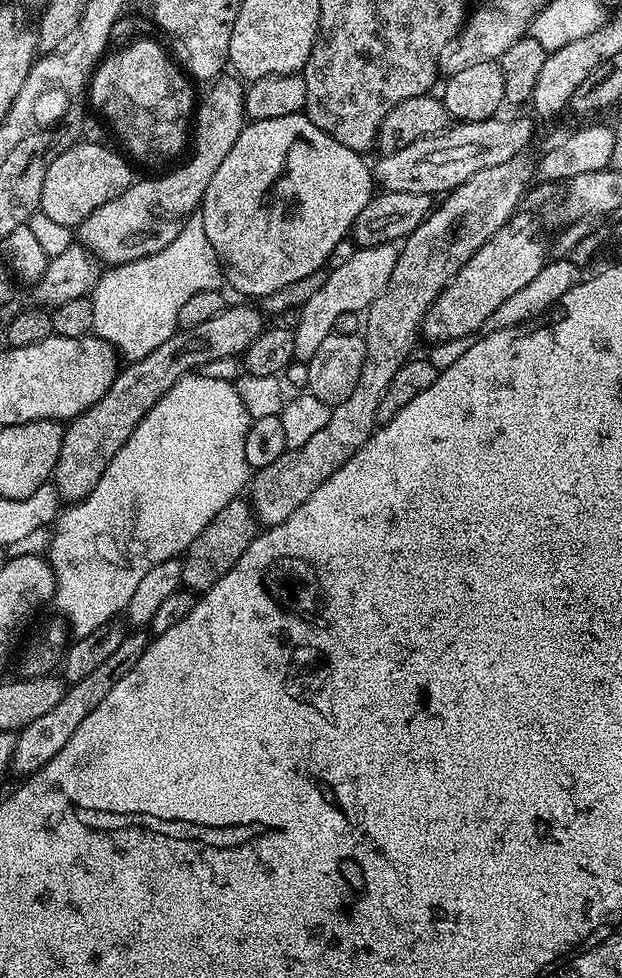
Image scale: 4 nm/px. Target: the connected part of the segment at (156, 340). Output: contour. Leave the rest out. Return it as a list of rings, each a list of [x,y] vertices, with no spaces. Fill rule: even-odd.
[[[193,214],[180,225],[178,238],[170,246],[162,246],[146,258],[117,264],[103,271],[100,281],[90,293],[94,306],[92,332],[112,345],[125,361],[146,358],[150,350],[158,350],[162,342],[175,336],[178,329],[178,310],[193,294],[202,290],[220,290],[225,287],[226,277],[220,259],[216,256],[202,218]]]

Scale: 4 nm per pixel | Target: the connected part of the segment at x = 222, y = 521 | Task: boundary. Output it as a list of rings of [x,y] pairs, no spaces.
[[[244,498],[226,502],[226,506],[222,506],[222,510],[218,510],[218,514],[214,514],[214,518],[206,526],[206,530],[202,530],[202,534],[198,534],[198,538],[194,538],[194,542],[184,553],[181,585],[196,594],[208,592],[218,582],[218,578],[227,574],[236,565],[238,558],[242,558],[242,554],[246,554],[250,542],[254,542],[257,535],[258,521],[251,503]]]

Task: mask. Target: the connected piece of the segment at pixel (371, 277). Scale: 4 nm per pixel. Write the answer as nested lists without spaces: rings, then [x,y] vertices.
[[[383,244],[369,248],[357,248],[351,259],[343,267],[328,272],[322,290],[316,291],[305,304],[300,307],[302,319],[298,327],[292,329],[294,354],[296,360],[307,362],[318,354],[318,346],[326,342],[326,338],[337,331],[342,314],[363,313],[386,290],[390,282],[390,274],[394,274],[394,266],[400,257],[400,248],[396,244]]]

